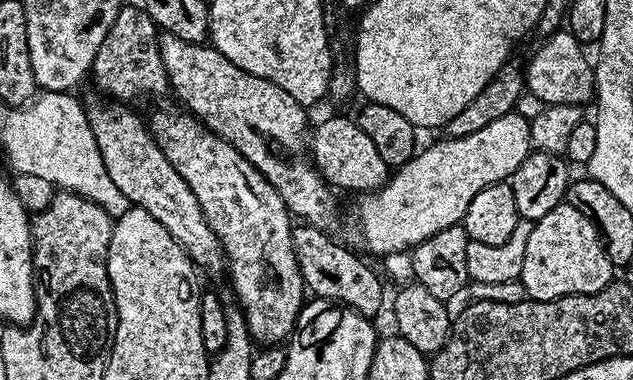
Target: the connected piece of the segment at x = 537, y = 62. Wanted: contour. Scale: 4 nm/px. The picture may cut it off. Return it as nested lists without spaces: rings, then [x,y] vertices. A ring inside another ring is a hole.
[[[558,31],[553,33],[540,42],[542,45],[533,53],[533,58],[530,59],[529,65],[524,66],[525,84],[530,94],[541,100],[542,106],[547,105],[579,105],[582,107],[588,106],[589,101],[592,102],[595,97],[595,69],[585,58],[586,50],[583,48],[580,41],[573,38],[572,33],[568,31]]]

